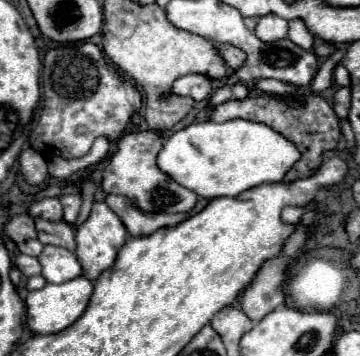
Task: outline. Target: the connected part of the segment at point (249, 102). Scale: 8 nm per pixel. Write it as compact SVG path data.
M252 95L248 99L232 99L226 101L218 107L212 109L210 119L250 119L250 121L260 121L270 125L272 129L280 131L282 135L286 135L292 143L296 143L298 151L302 153L300 161L286 173L284 181L292 183L292 179L304 179L304 175L308 175L308 171L312 171L312 167L320 167L320 159L324 159L324 151L334 151L340 139L340 119L336 117L334 109L320 97L320 95L304 95L304 107L300 109L292 109L288 105L284 105L278 97L272 95Z

